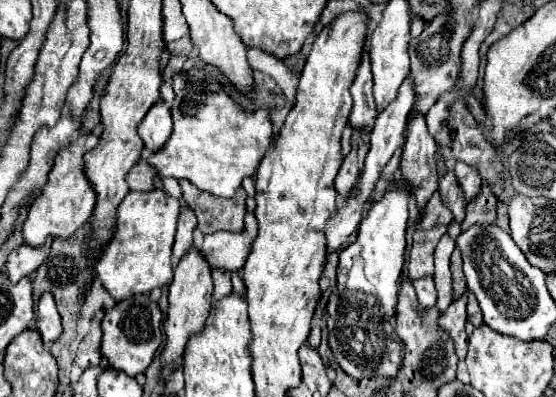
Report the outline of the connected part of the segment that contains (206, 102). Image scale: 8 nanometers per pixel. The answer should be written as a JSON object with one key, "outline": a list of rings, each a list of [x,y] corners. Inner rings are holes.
{"outline":[[[192,68],[188,72],[174,76],[174,104],[172,104],[172,120],[174,130],[168,142],[146,158],[146,162],[156,170],[158,176],[176,178],[176,180],[188,180],[198,190],[210,192],[214,196],[232,198],[236,188],[240,188],[242,178],[252,176],[264,156],[264,152],[272,146],[272,122],[268,118],[268,110],[256,110],[254,114],[242,112],[232,98],[206,74],[202,74],[198,68]]]}

